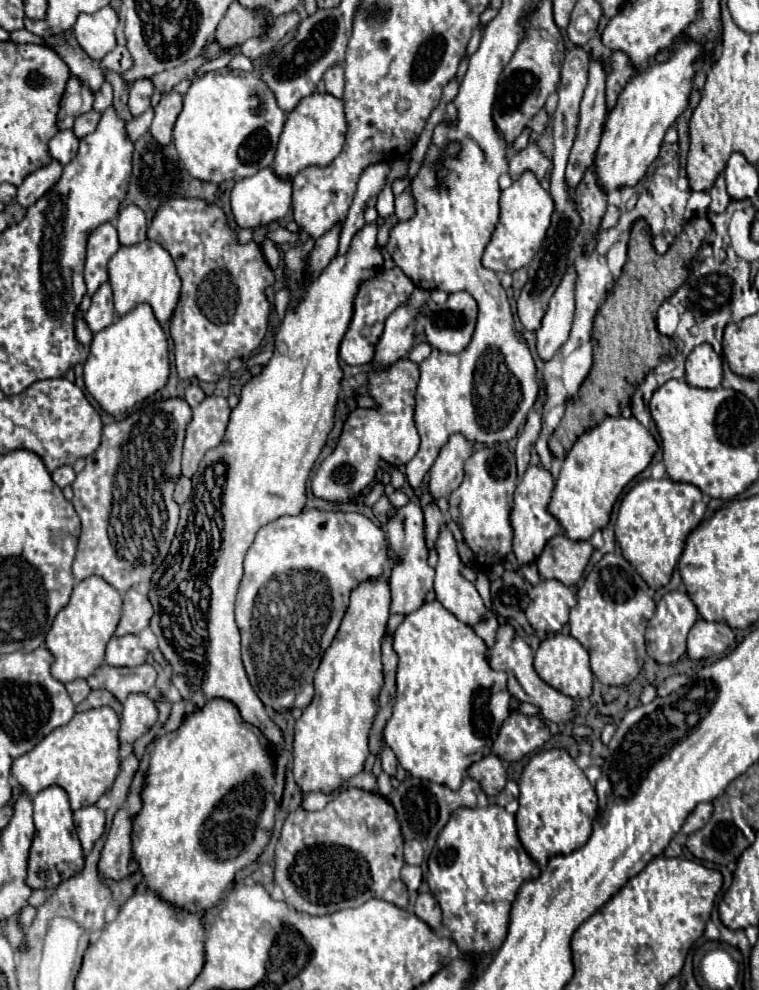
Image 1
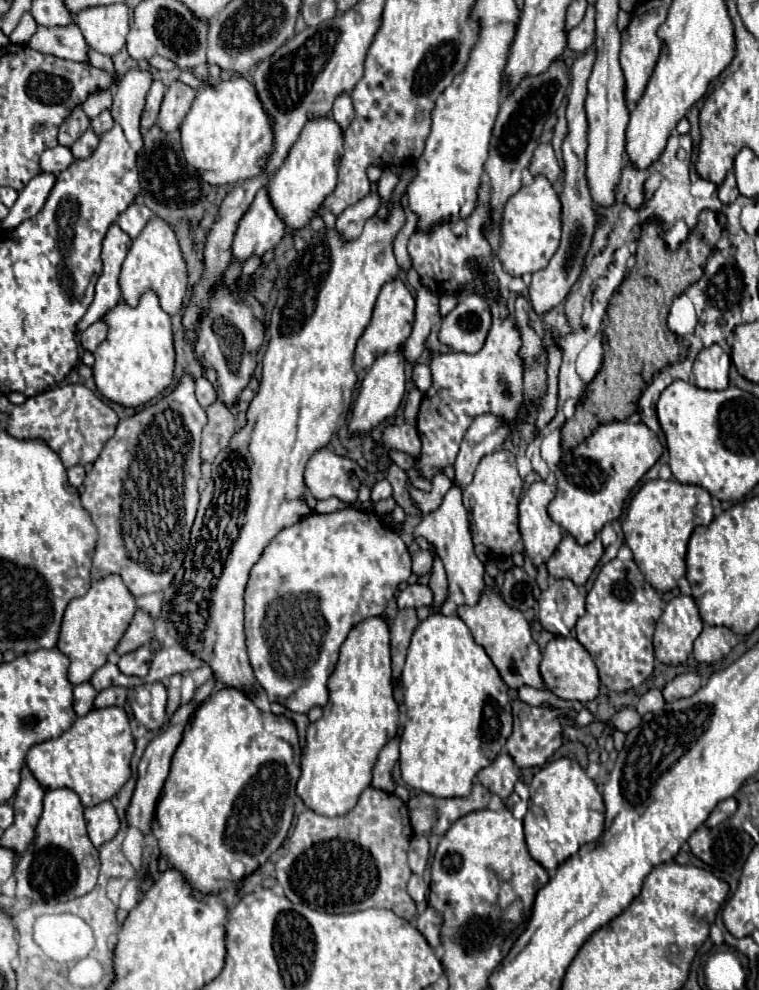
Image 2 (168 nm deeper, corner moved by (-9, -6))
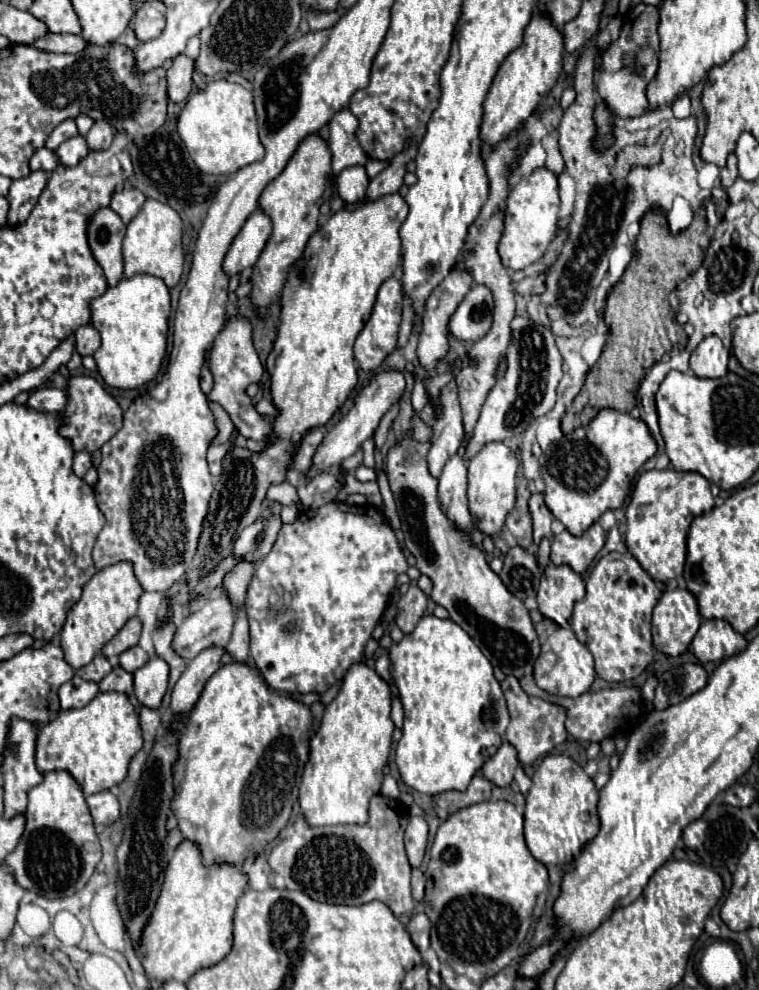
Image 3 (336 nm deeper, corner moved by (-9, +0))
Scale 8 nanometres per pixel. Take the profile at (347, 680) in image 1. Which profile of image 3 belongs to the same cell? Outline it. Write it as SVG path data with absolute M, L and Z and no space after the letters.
M353 663L337 697L325 707L321 725L309 743L309 761L299 787L299 805L309 825L363 825L371 795L379 793L383 765L387 763L393 735L389 683L365 663Z

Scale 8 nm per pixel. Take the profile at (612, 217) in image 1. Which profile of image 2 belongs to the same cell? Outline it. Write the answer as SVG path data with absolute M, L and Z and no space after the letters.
M591 47L583 57L579 57L573 63L573 79L571 79L571 93L569 93L569 105L567 105L567 123L569 133L563 141L563 159L565 159L565 189L561 193L561 245L557 253L551 257L549 265L537 273L533 273L533 279L529 283L529 301L537 315L543 315L545 311L559 305L565 295L569 293L571 285L577 281L577 277L583 271L583 261L591 245L591 237L595 231L595 225L599 223L599 217L593 211L593 201L589 195L589 185L585 179L585 151L587 151L587 115L585 115L585 95L587 95L587 81L591 75L595 63L595 49Z

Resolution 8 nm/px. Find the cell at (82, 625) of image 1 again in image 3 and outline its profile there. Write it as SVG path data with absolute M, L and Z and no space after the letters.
M127 561L109 565L97 571L91 581L83 587L81 599L69 609L67 621L61 629L61 647L65 651L65 661L77 671L85 667L105 643L109 643L117 631L127 623L129 617L137 613L137 599L141 597L143 589L133 573L133 567Z

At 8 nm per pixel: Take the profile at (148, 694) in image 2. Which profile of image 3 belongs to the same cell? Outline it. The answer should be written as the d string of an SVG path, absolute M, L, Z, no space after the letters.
M153 657L145 667L133 673L135 695L141 705L149 709L157 709L161 705L161 699L167 691L167 675L169 675L169 667L159 657Z

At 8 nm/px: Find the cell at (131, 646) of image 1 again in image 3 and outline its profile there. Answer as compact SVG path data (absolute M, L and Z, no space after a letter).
M139 645L127 649L125 653L119 655L119 665L121 665L127 673L135 673L135 671L141 669L147 661L149 661L149 655L147 655L147 651L143 651Z

